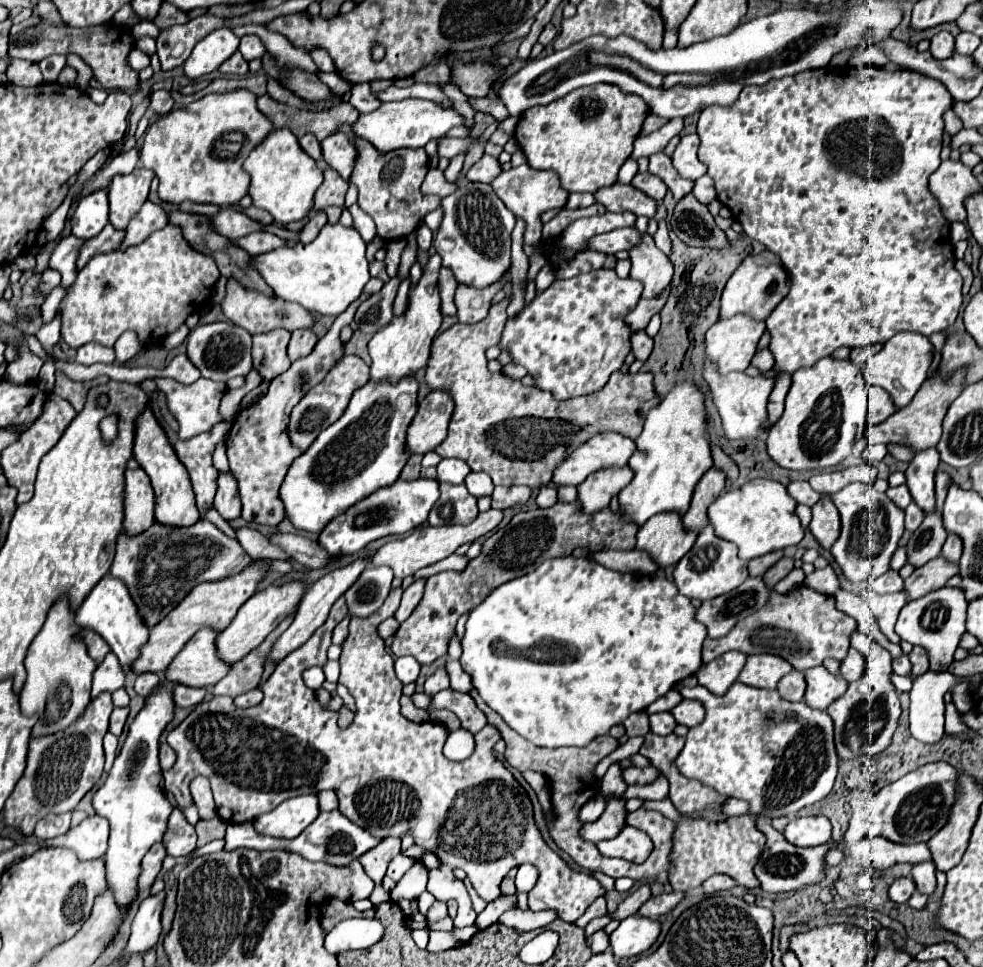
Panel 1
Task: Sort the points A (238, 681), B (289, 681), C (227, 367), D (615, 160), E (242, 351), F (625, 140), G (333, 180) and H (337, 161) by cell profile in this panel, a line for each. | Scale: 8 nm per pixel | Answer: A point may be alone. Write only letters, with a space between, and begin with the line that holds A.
A
B
C E
D F
G
H

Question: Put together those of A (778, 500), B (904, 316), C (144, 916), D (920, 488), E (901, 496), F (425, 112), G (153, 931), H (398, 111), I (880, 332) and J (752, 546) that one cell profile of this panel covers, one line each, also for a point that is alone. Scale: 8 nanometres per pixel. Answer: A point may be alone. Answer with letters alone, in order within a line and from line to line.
A J
B I
C G
D
E
F H

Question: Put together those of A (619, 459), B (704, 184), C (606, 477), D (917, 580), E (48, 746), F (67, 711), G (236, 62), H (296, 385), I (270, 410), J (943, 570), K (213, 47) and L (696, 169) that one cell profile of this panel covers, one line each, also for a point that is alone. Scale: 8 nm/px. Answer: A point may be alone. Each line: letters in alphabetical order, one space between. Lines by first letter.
A
B
C
D J
E
F
G
H I
K
L

